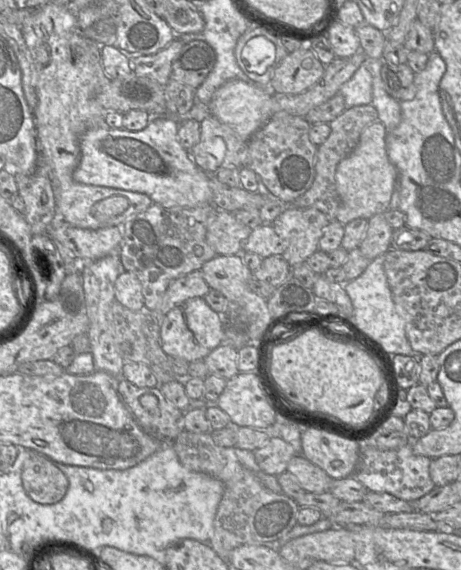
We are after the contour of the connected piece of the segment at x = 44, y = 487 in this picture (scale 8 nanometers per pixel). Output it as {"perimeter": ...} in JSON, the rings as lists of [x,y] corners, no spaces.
{"perimeter":[[[33,452],[23,464],[22,484],[27,495],[39,504],[55,504],[63,499],[69,481],[46,456]]]}

